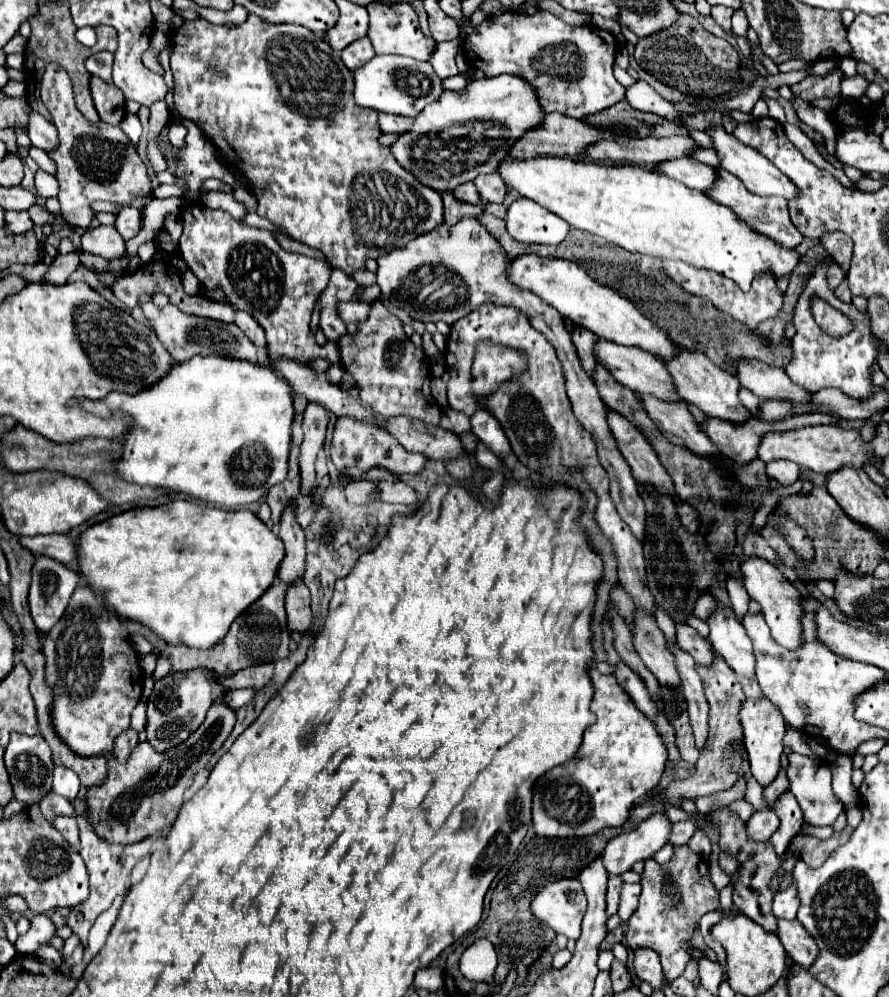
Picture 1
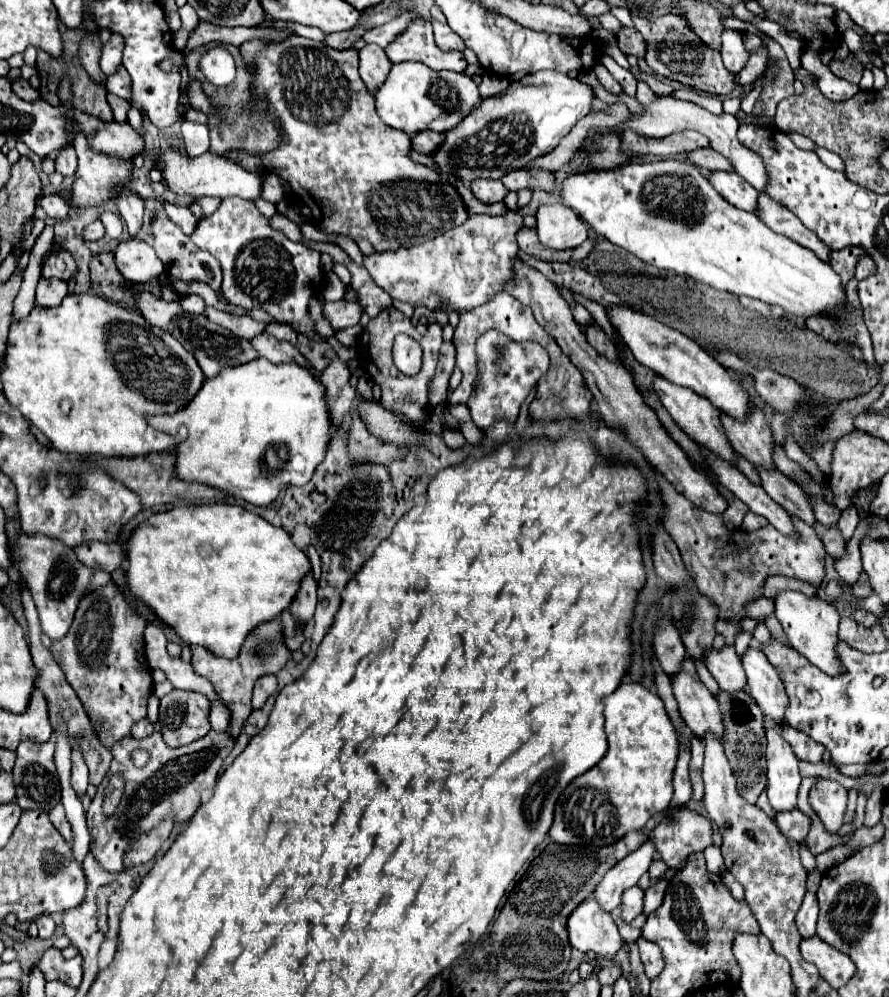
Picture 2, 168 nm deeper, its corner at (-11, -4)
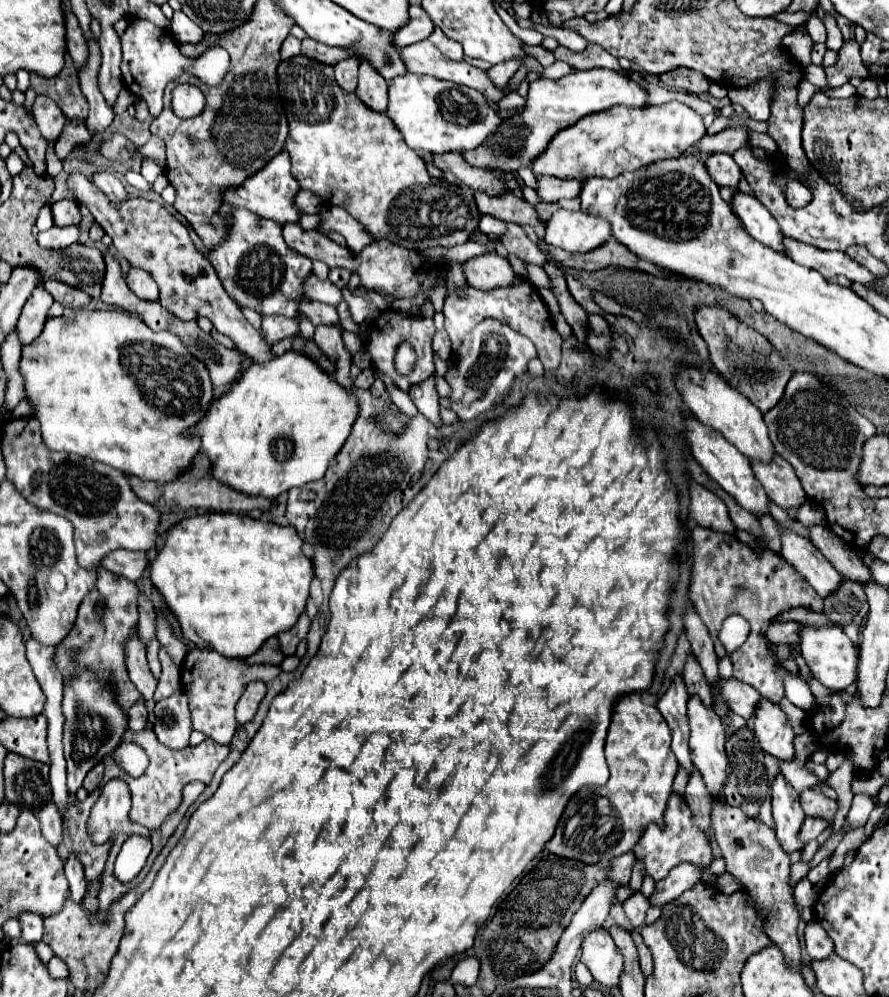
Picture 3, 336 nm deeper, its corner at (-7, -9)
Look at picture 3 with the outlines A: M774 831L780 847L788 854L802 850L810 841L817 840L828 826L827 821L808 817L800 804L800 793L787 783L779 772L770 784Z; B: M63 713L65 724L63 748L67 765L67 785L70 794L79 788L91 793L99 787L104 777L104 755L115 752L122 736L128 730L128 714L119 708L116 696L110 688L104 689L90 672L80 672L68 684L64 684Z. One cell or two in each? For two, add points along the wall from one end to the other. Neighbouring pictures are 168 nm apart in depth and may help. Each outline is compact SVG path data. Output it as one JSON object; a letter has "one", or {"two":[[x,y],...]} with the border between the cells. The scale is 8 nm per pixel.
{"A":{"two":[[805,815],[798,829],[797,836],[806,843]]},"B":{"two":[[101,762],[97,762],[86,773],[81,783],[82,786]]}}

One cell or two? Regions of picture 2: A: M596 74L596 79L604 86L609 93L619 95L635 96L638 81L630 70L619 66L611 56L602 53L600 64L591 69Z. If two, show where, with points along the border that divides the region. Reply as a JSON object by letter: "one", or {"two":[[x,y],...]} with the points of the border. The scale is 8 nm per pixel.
{"A":{"two":[[600,64],[620,85],[623,92]]}}

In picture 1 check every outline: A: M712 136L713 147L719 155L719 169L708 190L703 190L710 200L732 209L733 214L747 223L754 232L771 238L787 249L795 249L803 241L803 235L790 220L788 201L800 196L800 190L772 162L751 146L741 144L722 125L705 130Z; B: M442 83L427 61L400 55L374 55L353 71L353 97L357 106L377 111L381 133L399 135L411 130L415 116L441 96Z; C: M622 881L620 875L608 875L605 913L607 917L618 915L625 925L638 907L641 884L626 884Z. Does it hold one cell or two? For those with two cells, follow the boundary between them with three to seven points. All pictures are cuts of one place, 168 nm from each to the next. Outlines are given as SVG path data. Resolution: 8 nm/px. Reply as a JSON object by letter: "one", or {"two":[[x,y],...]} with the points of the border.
{"A":{"two":[[719,167],[733,173],[753,193],[765,196],[780,196],[787,201]]},"B":{"two":[[377,112],[397,113],[412,119]]},"C":{"two":[[623,883],[619,891],[618,905],[616,907],[617,914]]}}

